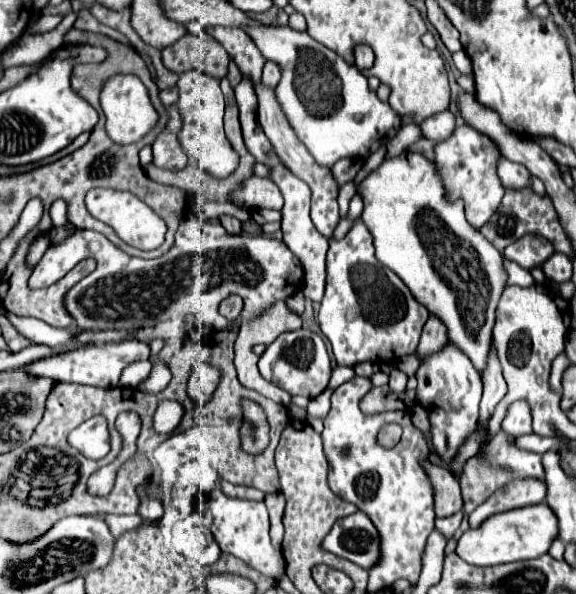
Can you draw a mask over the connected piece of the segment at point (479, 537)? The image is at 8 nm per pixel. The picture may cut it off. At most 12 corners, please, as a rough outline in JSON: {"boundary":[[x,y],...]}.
{"boundary":[[546,503],[492,515],[460,537],[470,565],[548,553],[560,529]]}

